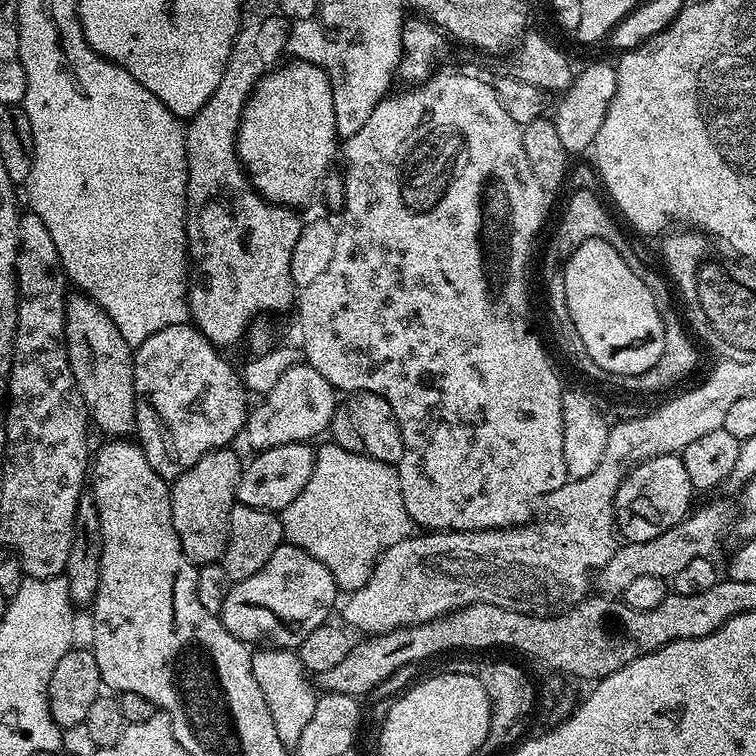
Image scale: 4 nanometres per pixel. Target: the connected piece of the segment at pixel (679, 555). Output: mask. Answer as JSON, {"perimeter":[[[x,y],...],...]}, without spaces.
{"perimeter":[[[716,500],[705,508],[698,508],[689,511],[687,516],[660,530],[665,532],[660,532],[649,540],[636,540],[633,544],[621,543],[610,562],[606,562],[606,566],[602,566],[595,573],[595,587],[597,584],[601,593],[616,598],[624,593],[626,586],[631,586],[638,578],[651,574],[653,578],[668,580],[678,574],[678,570],[682,570],[691,559],[711,557],[712,551],[719,546],[720,539],[733,527],[734,508],[724,500]]]}

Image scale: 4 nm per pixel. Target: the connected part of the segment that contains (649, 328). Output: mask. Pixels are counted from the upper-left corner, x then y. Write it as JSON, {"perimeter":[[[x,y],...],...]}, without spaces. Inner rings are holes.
{"perimeter":[[[605,240],[582,242],[564,268],[566,306],[586,351],[609,377],[650,370],[663,350],[663,322],[654,296]]]}

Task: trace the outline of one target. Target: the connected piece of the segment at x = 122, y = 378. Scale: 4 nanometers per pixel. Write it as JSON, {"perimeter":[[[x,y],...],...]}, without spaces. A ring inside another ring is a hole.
{"perimeter":[[[72,294],[64,301],[64,313],[66,314],[66,346],[70,358],[70,370],[74,374],[74,382],[84,399],[84,405],[88,408],[88,414],[93,425],[96,424],[108,438],[128,438],[136,430],[136,395],[134,394],[134,366],[132,365],[133,345],[118,334],[118,326],[88,296]]]}

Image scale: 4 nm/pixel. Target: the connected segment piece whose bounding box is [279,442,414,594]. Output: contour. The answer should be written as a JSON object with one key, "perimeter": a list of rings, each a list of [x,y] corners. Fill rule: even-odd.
{"perimeter":[[[325,442],[321,448],[317,447],[315,453],[316,461],[310,482],[306,482],[302,494],[298,494],[298,498],[294,498],[294,502],[290,502],[290,506],[279,513],[284,539],[306,550],[306,554],[318,558],[318,562],[330,570],[337,589],[341,593],[351,594],[357,592],[370,578],[376,559],[387,548],[413,535],[414,525],[406,510],[406,502],[402,502],[397,465],[375,460],[367,454],[347,452],[342,450],[342,446],[331,442]]]}

